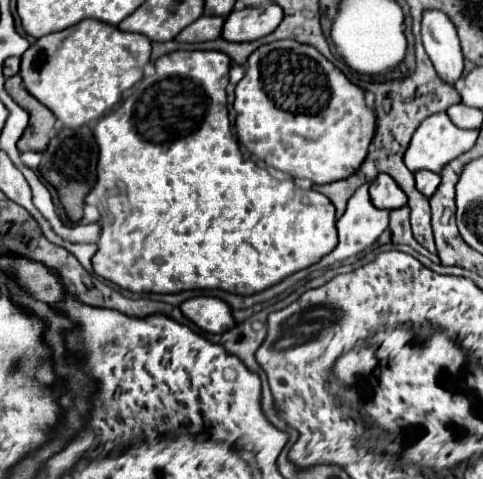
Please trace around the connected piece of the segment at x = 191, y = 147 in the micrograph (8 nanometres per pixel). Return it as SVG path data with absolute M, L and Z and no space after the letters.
M173 51L155 61L155 73L143 77L135 91L123 99L123 103L101 117L93 127L95 141L99 145L99 165L97 165L97 183L89 191L85 203L95 205L101 213L103 231L99 237L99 249L93 255L93 271L135 293L181 293L191 289L223 289L237 295L253 295L275 283L283 281L295 271L301 271L313 263L317 263L323 255L327 255L337 245L337 229L335 229L335 207L329 199L313 189L299 189L291 179L275 179L267 169L259 169L251 159L243 159L237 141L233 141L229 133L227 119L227 85L229 85L229 63L231 59L221 51Z

